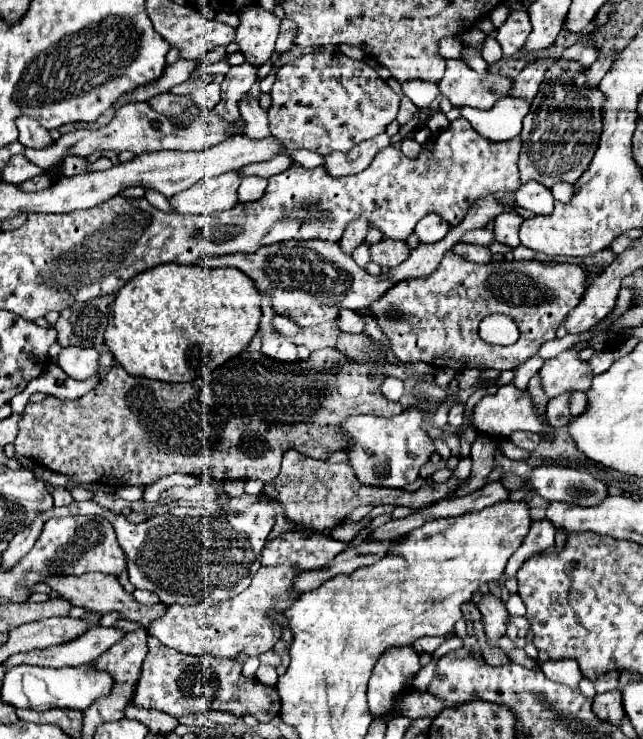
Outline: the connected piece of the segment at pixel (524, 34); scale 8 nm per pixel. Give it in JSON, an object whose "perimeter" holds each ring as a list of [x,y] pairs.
{"perimeter":[[[526,10],[510,12],[508,20],[498,28],[498,36],[496,36],[496,40],[504,50],[504,56],[514,56],[526,44],[530,28],[532,26]]]}

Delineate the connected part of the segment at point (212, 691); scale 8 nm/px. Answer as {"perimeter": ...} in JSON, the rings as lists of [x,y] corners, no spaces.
{"perimeter":[[[148,636],[148,654],[142,664],[132,702],[142,708],[166,712],[174,718],[204,710],[222,710],[236,716],[252,714],[258,722],[270,722],[280,712],[278,690],[260,684],[256,678],[244,678],[242,666],[234,658],[188,656],[166,648],[154,636]]]}

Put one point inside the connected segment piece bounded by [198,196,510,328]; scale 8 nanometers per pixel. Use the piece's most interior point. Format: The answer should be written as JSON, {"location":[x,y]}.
{"location":[310,281]}

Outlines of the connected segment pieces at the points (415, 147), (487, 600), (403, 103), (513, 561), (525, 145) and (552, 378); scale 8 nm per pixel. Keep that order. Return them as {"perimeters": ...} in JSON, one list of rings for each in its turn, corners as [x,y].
{"perimeters":[[[[404,139],[401,143],[402,153],[408,158],[417,158],[421,150],[421,145],[414,139]]],[[[492,594],[482,596],[478,608],[482,612],[482,622],[484,622],[484,630],[486,630],[486,644],[490,648],[498,648],[500,638],[506,636],[508,612],[506,612],[504,604],[498,598],[494,598]]],[[[402,96],[402,100],[400,100],[400,110],[398,110],[396,120],[398,120],[400,124],[406,124],[406,122],[414,116],[414,112],[416,112],[416,106],[412,104],[412,100],[410,100],[408,96]]],[[[534,520],[526,540],[522,542],[522,546],[510,556],[508,564],[506,564],[506,578],[512,578],[518,568],[522,566],[524,560],[528,560],[530,556],[538,554],[538,552],[546,552],[546,550],[552,550],[554,546],[554,534],[556,534],[556,528],[554,524],[550,524],[550,520]]],[[[566,74],[562,78],[552,78],[544,80],[540,84],[540,90],[536,98],[532,100],[530,114],[524,118],[524,128],[522,128],[522,154],[518,160],[520,166],[520,180],[536,180],[544,184],[546,188],[552,188],[556,182],[576,182],[582,172],[590,166],[590,160],[594,158],[594,152],[598,148],[598,136],[602,134],[602,96],[600,90],[588,90],[582,86],[576,86],[572,78]]],[[[578,348],[564,350],[562,354],[546,360],[538,374],[548,398],[556,398],[568,390],[586,392],[594,378],[590,364],[580,360]]]]}

